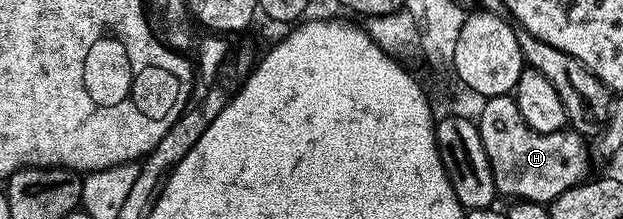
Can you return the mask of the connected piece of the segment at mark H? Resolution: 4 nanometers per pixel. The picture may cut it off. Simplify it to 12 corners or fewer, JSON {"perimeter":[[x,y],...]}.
{"perimeter":[[512,95],[478,128],[501,198],[551,203],[585,176],[579,132],[539,133]]}

